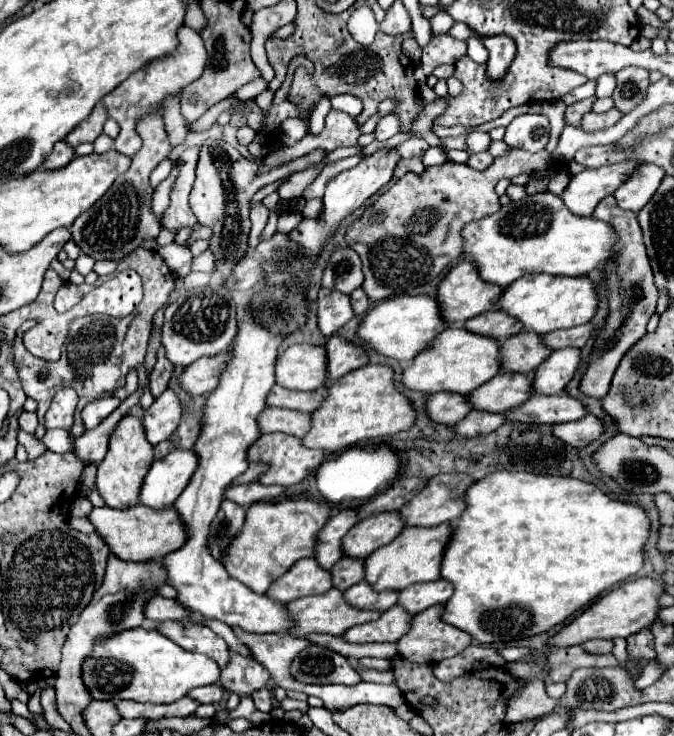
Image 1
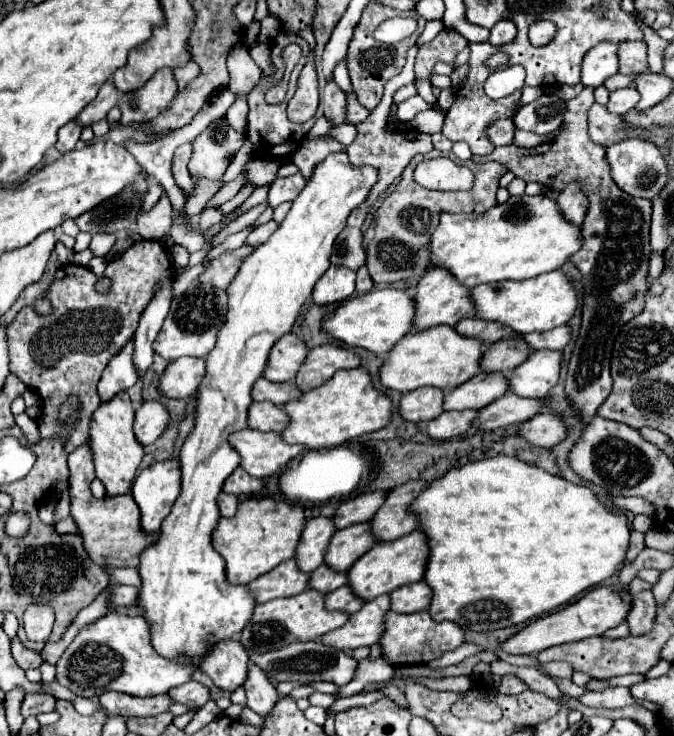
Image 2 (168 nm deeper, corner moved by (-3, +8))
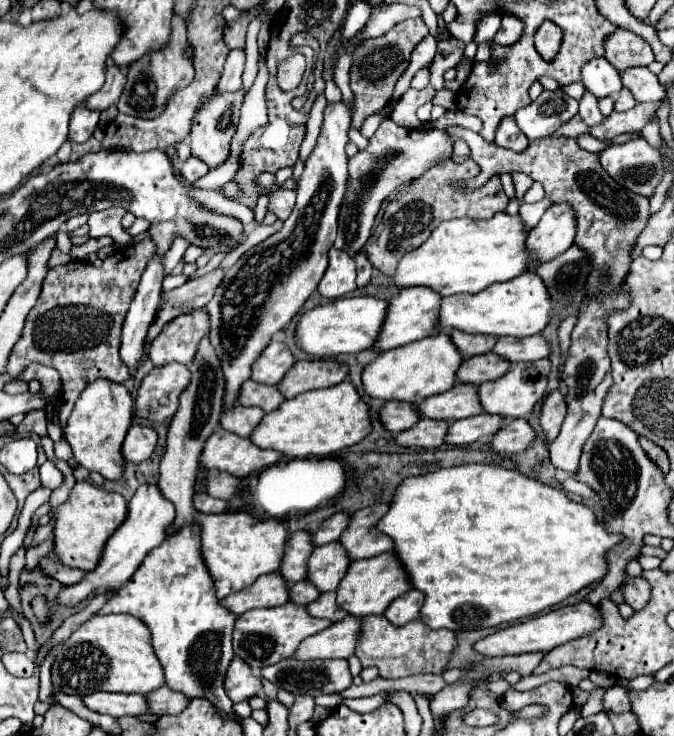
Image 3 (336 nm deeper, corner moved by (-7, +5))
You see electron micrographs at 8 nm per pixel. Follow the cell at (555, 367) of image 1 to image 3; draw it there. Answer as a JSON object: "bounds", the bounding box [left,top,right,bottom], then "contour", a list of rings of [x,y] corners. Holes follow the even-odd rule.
{"bounds":[478,358,550,418],"contour":[[[542,358],[536,362],[518,362],[512,364],[510,370],[492,382],[484,382],[478,386],[480,392],[480,402],[482,408],[490,414],[502,414],[508,418],[524,418],[528,416],[536,402],[540,402],[546,396],[546,386],[548,386],[548,374],[550,374],[550,360]]]}

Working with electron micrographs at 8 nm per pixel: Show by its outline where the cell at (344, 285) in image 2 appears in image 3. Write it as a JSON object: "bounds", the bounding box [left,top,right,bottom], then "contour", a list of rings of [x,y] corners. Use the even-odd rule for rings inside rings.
{"bounds":[318,248,356,300],"contour":[[[332,248],[328,270],[318,286],[318,292],[324,298],[336,300],[356,290],[356,266],[354,258],[344,254],[344,250]]]}

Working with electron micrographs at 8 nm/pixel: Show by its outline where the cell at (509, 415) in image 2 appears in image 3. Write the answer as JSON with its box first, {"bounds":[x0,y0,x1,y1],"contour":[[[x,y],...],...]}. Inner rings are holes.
{"bounds":[446,412,506,446],"contour":[[[482,412],[478,416],[470,416],[464,420],[456,420],[454,424],[450,424],[450,432],[448,432],[446,442],[464,446],[464,444],[472,444],[476,440],[492,438],[502,428],[504,420],[506,420],[504,416],[488,414],[488,412]]]}

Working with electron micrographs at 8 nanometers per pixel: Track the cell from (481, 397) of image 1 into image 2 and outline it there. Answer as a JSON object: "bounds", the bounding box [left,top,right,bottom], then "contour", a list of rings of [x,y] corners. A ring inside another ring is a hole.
{"bounds":[444,371,508,411],"contour":[[[480,371],[468,383],[462,383],[454,391],[444,395],[444,411],[464,411],[464,409],[482,409],[490,405],[494,399],[506,393],[508,379],[502,373],[486,373]]]}

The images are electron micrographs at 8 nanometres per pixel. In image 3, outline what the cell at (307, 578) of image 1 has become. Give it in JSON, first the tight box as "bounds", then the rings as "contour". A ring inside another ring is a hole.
{"bounds":[222,572,288,614],"contour":[[[280,572],[264,574],[248,588],[230,594],[222,600],[224,606],[228,606],[234,614],[244,614],[252,608],[268,608],[268,606],[280,606],[288,602],[288,582],[282,578]]]}

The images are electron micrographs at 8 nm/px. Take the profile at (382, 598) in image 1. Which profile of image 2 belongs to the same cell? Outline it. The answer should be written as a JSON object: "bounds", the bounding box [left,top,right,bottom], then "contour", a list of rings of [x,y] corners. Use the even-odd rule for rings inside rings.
{"bounds":[324,587,364,613],"contour":[[[338,587],[336,591],[324,595],[324,607],[328,611],[342,611],[342,613],[356,613],[360,607],[364,605],[364,601],[360,601],[356,595],[352,595],[350,587]]]}

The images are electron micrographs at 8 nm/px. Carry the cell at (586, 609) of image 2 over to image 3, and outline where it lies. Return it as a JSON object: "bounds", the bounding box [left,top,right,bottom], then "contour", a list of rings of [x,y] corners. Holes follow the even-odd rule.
{"bounds":[474,602,602,656],"contour":[[[580,602],[574,606],[564,606],[558,610],[552,610],[548,614],[530,618],[526,622],[514,624],[510,628],[504,628],[484,640],[478,640],[474,644],[474,650],[480,652],[482,656],[508,656],[508,654],[526,654],[526,652],[548,652],[556,646],[562,646],[570,640],[578,640],[582,636],[588,636],[592,632],[596,632],[602,626],[602,616],[598,606],[590,604],[590,602]]]}

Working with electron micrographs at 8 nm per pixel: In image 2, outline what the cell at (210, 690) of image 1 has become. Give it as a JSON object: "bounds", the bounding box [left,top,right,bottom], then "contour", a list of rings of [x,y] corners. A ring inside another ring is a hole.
{"bounds":[168,681,210,707],"contour":[[[188,681],[182,683],[180,687],[174,687],[172,691],[168,691],[168,695],[174,699],[174,703],[182,703],[186,707],[204,707],[210,699],[210,691],[208,687],[204,687],[202,683],[196,681]]]}

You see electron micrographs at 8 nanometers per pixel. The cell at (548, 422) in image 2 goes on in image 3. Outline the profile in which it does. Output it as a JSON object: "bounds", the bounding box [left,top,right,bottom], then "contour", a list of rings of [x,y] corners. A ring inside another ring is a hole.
{"bounds":[492,418,536,454],"contour":[[[516,418],[506,422],[500,432],[492,438],[492,448],[496,452],[508,452],[508,454],[516,454],[522,452],[526,448],[532,446],[536,438],[534,428],[528,424],[528,420],[524,418]]]}

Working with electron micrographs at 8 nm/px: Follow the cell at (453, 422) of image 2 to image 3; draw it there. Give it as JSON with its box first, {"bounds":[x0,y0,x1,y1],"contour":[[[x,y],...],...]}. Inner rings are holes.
{"bounds":[396,418,450,448],"contour":[[[422,418],[416,426],[410,430],[404,430],[396,434],[396,442],[400,446],[420,446],[420,448],[438,448],[446,442],[450,424],[446,420],[432,420],[432,418]]]}

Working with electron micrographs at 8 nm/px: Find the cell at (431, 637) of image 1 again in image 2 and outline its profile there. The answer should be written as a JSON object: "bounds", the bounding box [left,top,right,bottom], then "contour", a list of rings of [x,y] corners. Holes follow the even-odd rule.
{"bounds":[378,611,464,667],"contour":[[[416,611],[410,615],[400,613],[388,613],[384,617],[384,631],[378,641],[382,649],[382,657],[392,667],[406,667],[406,665],[420,665],[430,663],[434,659],[440,659],[446,651],[452,651],[464,643],[464,631],[456,627],[452,621],[434,623],[428,611]]]}

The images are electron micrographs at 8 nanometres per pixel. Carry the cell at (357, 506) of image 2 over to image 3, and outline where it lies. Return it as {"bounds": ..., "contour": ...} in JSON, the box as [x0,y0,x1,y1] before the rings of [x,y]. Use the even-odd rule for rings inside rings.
{"bounds":[312,512,352,546],"contour":[[[336,512],[328,520],[324,520],[324,524],[320,526],[320,530],[314,532],[312,542],[316,546],[324,546],[324,544],[336,542],[340,538],[340,534],[348,528],[348,518],[350,516],[352,516],[352,512]]]}

